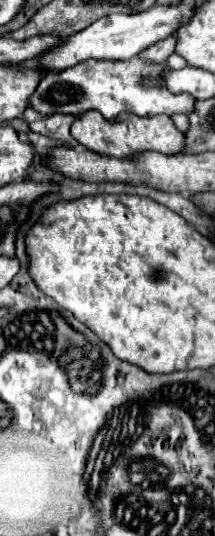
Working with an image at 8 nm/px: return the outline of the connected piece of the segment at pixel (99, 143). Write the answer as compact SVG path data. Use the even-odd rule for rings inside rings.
M88 111L74 121L72 137L78 143L82 143L86 149L116 159L130 157L144 151L156 151L164 155L176 155L184 151L184 137L174 127L174 121L168 115L156 115L148 119L136 119L134 115L120 115L120 119L116 121L104 121L104 117L98 111Z

